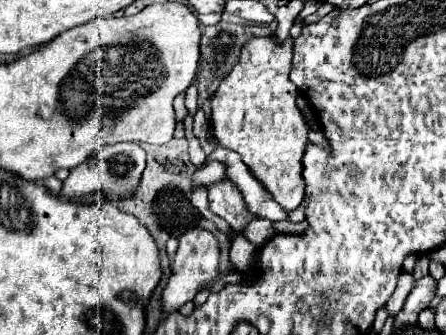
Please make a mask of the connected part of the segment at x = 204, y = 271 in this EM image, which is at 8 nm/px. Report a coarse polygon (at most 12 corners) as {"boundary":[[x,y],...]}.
{"boundary":[[213,233],[179,237],[161,309],[177,311],[219,275]]}

